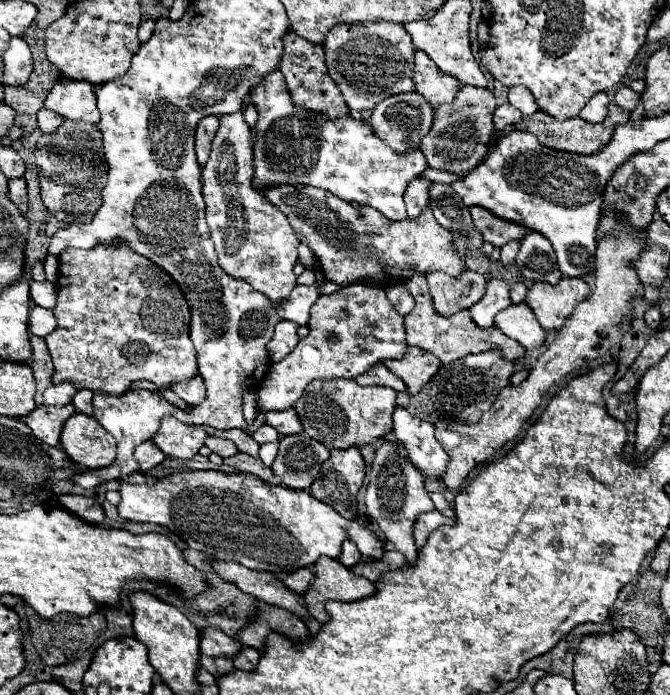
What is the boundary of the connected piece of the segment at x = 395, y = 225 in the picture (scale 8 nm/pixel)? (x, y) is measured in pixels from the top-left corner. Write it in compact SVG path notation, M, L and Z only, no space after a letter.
M280 184L264 190L264 196L278 206L290 220L300 242L306 242L322 264L330 282L340 286L356 278L374 278L382 286L406 282L412 274L442 270L450 276L464 272L464 260L454 250L454 236L440 226L426 206L416 220L392 222L374 208L354 208L352 204L328 194L328 190L304 184Z

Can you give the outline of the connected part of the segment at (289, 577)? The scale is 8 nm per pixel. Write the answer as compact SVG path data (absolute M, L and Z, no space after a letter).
M300 568L300 570L292 572L292 574L282 574L282 576L278 576L278 578L282 580L282 584L284 584L288 590L292 590L292 592L296 592L296 594L304 594L304 590L310 586L314 574L312 574L308 568Z

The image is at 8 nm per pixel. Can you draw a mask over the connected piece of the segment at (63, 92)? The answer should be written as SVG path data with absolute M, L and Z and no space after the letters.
M60 78L46 98L46 108L70 120L84 120L98 124L100 114L96 108L96 90L90 82Z

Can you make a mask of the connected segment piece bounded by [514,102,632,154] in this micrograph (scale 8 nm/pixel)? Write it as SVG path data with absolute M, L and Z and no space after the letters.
M610 102L608 106L608 116L604 122L600 124L590 124L582 118L572 118L572 120L564 120L564 122L558 122L554 118L550 118L548 114L542 114L542 112L536 112L532 116L524 116L518 124L514 124L516 130L524 130L524 132L532 132L540 142L542 146L548 146L548 148L554 148L554 150L564 150L564 152L576 152L576 154L594 154L598 150L602 150L608 140L612 138L612 132L614 132L614 126L620 124L620 122L628 122L632 112L628 110L622 110L620 106L616 106L614 102Z

